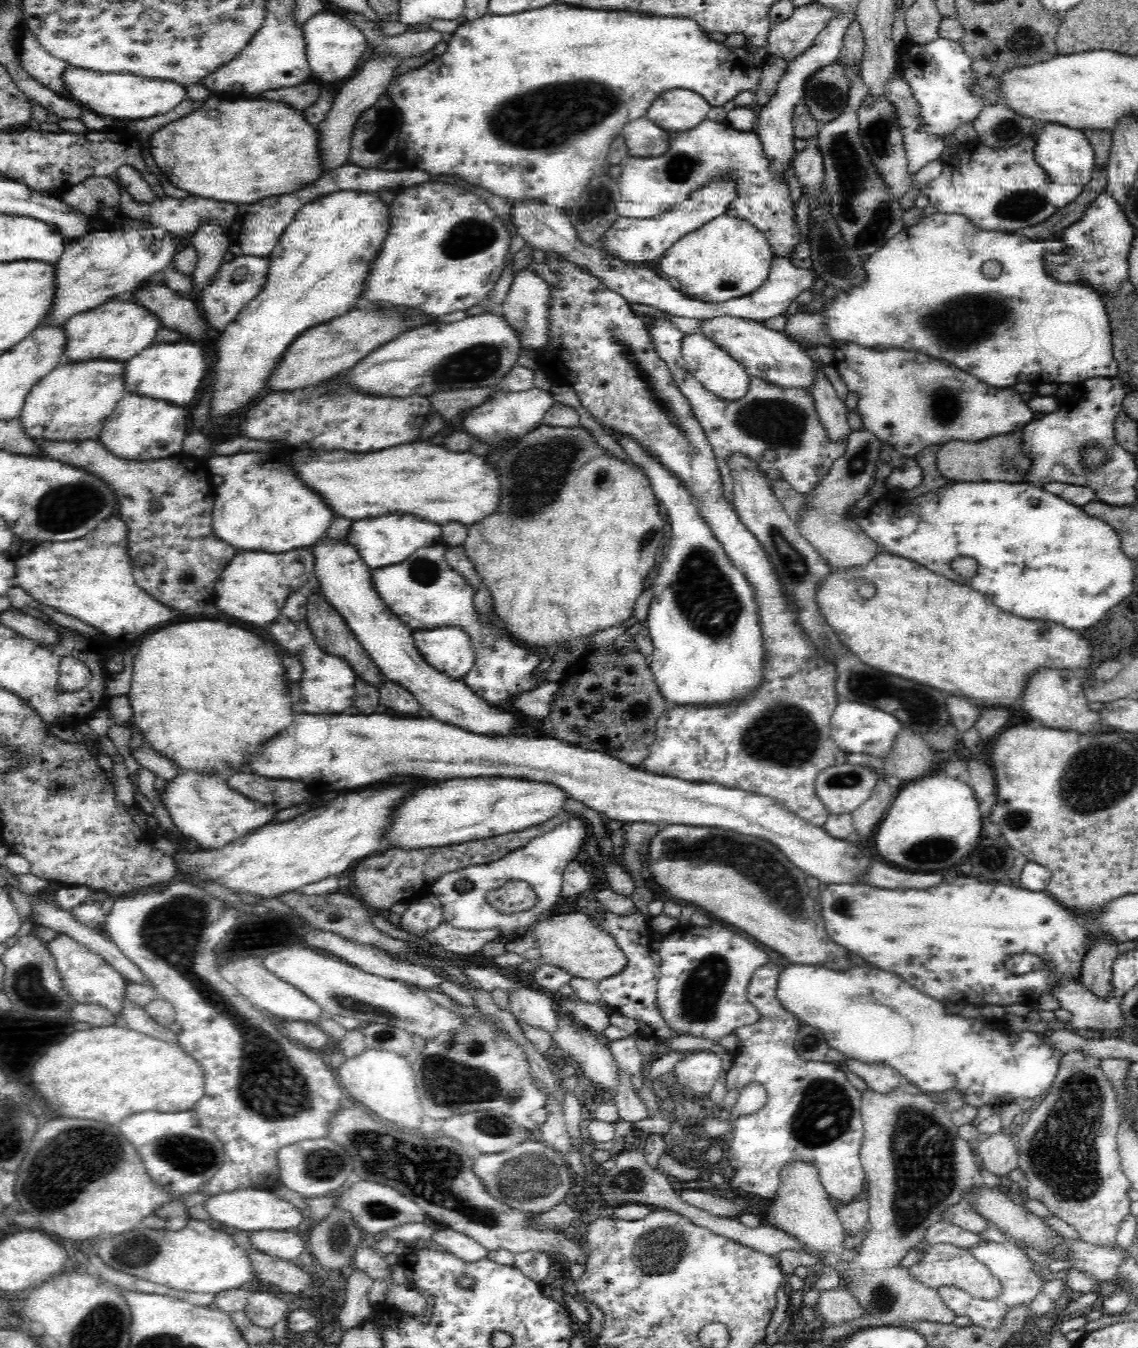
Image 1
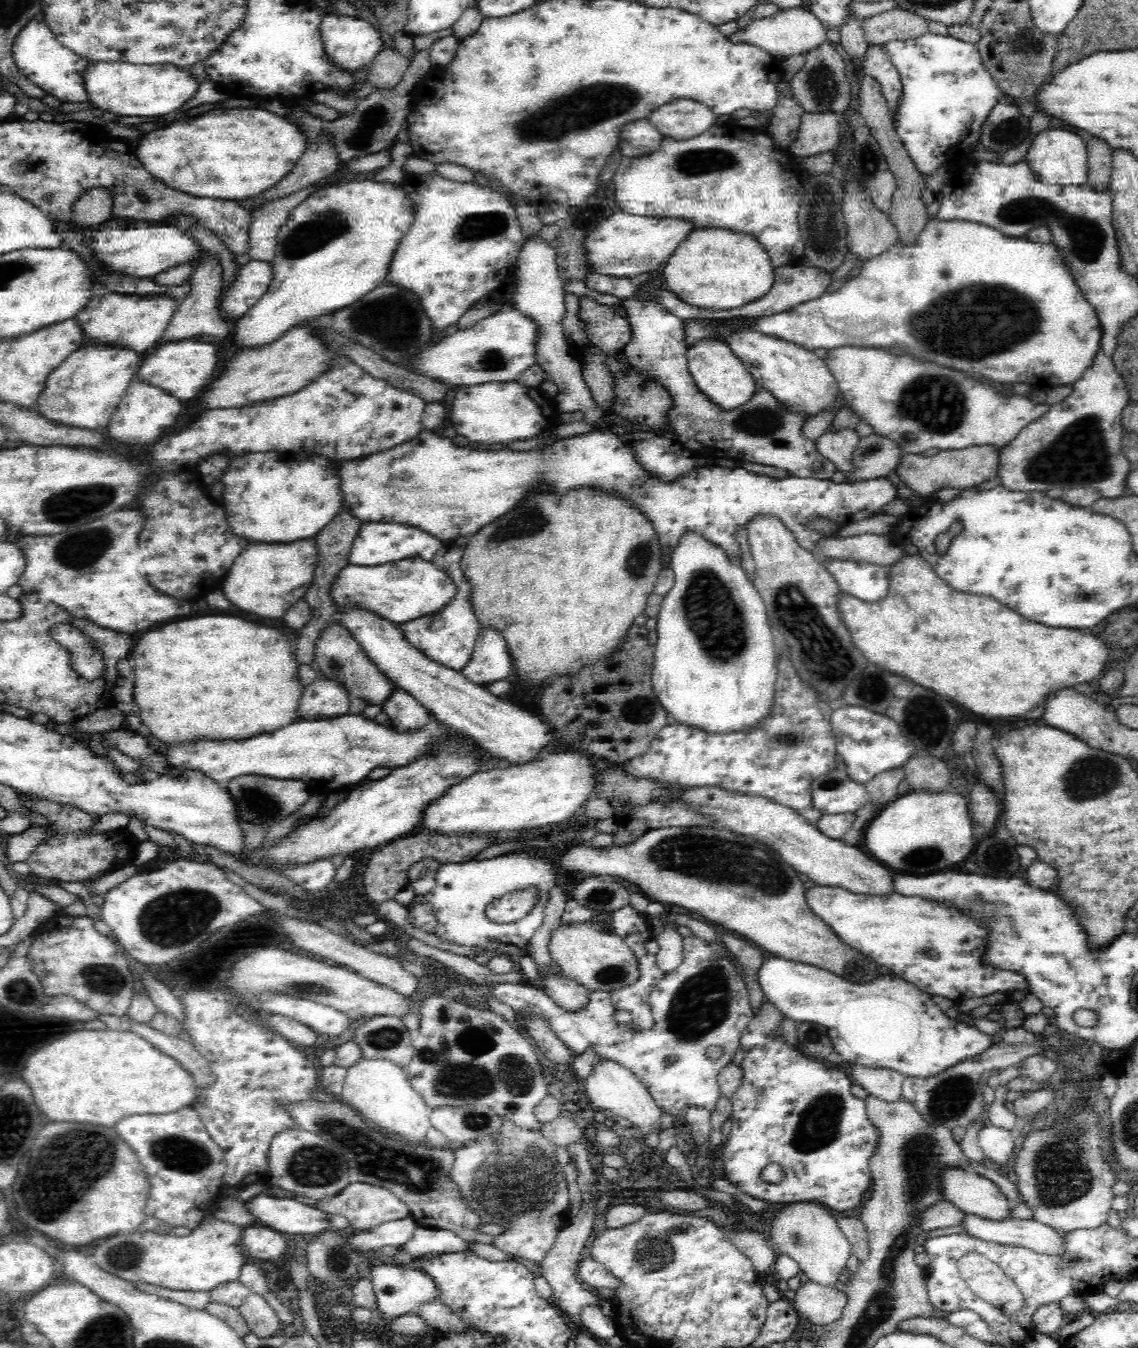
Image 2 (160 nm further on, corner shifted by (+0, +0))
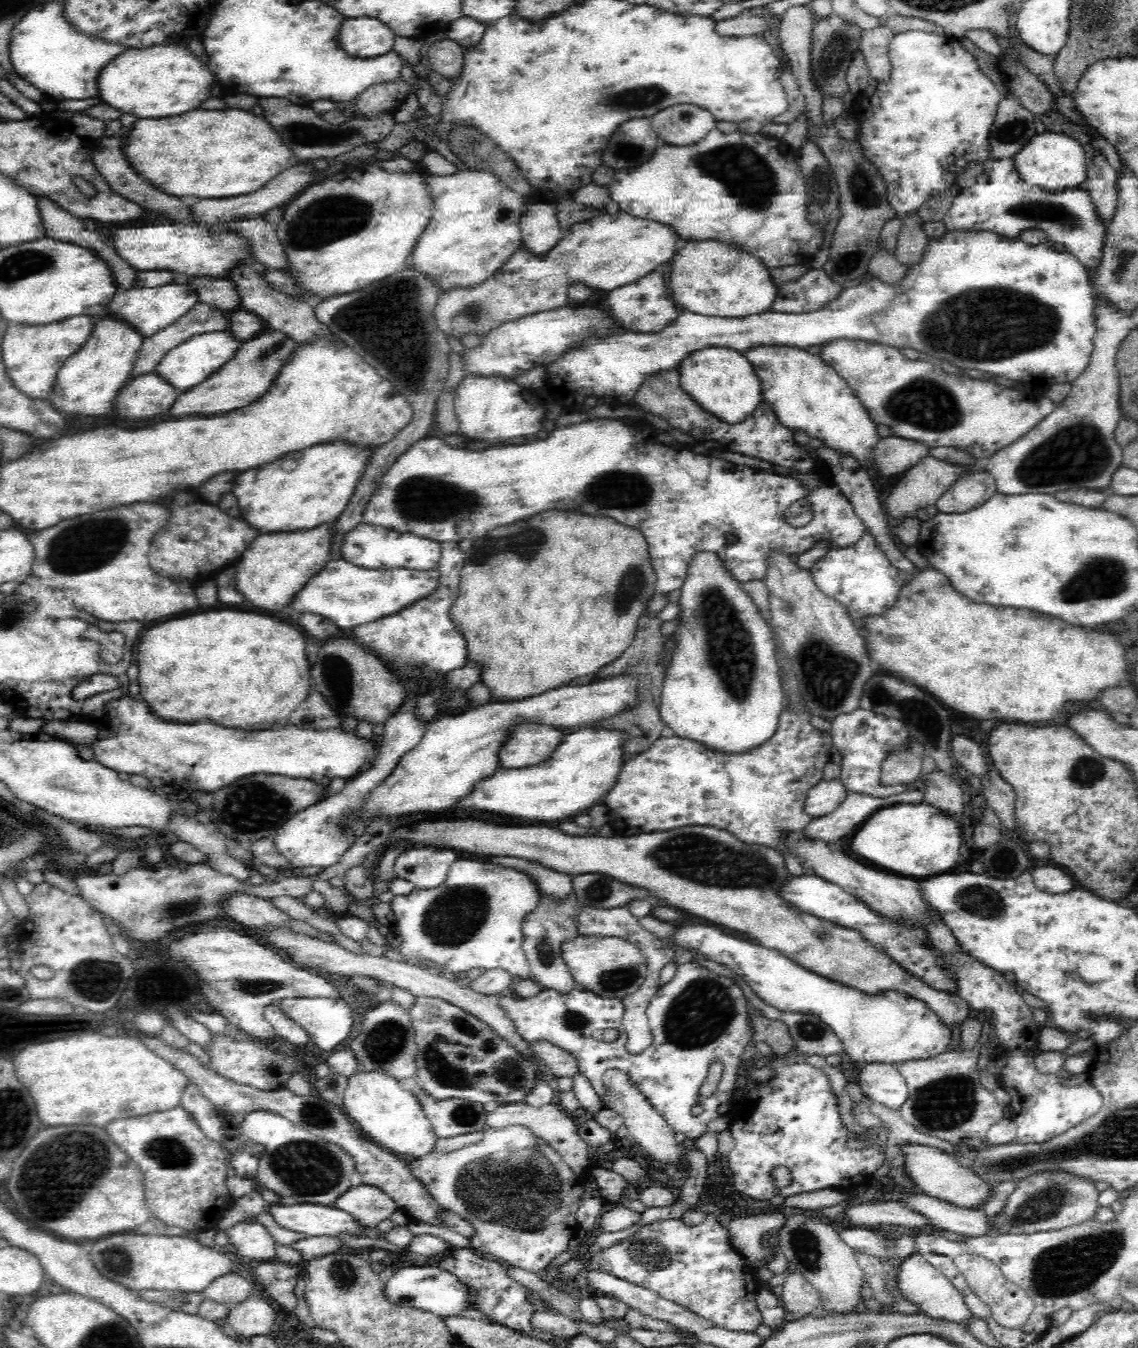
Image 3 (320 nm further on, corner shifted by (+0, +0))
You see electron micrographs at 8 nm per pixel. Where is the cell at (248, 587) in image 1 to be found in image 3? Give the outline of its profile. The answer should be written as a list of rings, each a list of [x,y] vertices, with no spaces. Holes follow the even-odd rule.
[[[330,523],[296,533],[260,532],[236,563],[236,588],[245,600],[262,610],[282,610],[296,598],[296,592],[330,562],[334,534],[334,526]]]

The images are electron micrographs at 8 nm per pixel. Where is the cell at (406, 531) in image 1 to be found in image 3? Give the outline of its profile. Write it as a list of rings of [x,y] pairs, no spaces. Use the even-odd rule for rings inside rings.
[[[360,522],[342,539],[340,555],[346,562],[359,567],[366,567],[368,570],[402,567],[402,569],[427,571],[439,570],[442,549],[440,543],[432,539],[419,538],[414,534],[394,532],[382,526]]]

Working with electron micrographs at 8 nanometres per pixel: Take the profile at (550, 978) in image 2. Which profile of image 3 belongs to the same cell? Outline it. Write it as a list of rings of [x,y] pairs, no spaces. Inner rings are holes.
[[[526,870],[523,871],[528,874],[530,877],[530,881],[536,885],[536,889],[538,889],[538,904],[534,906],[535,910],[533,912],[528,912],[528,914],[524,914],[524,919],[522,922],[522,932],[523,932],[523,952],[526,954],[526,959],[530,964],[530,970],[532,970],[532,981],[538,983],[542,990],[544,989],[552,989],[557,992],[568,992],[575,988],[576,983],[573,980],[573,977],[569,973],[569,968],[566,966],[566,962],[564,958],[562,958],[562,946],[564,946],[565,942],[568,942],[568,939],[578,938],[578,923],[579,923],[579,912],[584,908],[584,906],[580,906],[577,901],[576,893],[572,890],[568,896],[564,896],[564,898],[551,898],[549,894],[544,894],[541,891],[541,888],[537,886],[537,880],[529,874]]]

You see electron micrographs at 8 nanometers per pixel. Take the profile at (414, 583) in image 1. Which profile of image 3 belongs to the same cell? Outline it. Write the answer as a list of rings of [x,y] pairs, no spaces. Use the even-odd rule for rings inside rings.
[[[331,559],[330,562],[318,574],[314,574],[308,580],[308,586],[302,586],[304,594],[296,594],[293,599],[292,608],[296,614],[316,614],[335,624],[338,628],[352,628],[362,624],[370,623],[398,613],[404,607],[412,606],[419,599],[432,594],[438,586],[438,580],[441,578],[439,570],[412,570],[394,567],[393,569],[374,569],[368,570],[366,567],[359,567],[344,559]]]

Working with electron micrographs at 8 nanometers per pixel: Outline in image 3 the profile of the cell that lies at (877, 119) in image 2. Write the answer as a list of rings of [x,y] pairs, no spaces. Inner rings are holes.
[[[906,215],[901,219],[901,231],[895,246],[895,258],[908,270],[924,258],[925,248],[929,242],[922,231],[923,220],[916,215]]]

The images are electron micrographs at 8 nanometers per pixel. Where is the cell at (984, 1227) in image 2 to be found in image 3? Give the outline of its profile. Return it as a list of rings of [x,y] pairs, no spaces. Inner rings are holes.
[[[924,1193],[904,1198],[902,1202],[928,1220],[929,1228],[947,1230],[964,1236],[986,1235],[990,1230],[987,1216],[978,1209],[960,1208]]]

